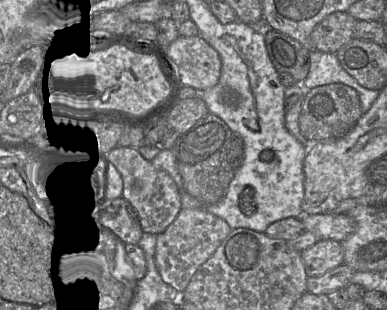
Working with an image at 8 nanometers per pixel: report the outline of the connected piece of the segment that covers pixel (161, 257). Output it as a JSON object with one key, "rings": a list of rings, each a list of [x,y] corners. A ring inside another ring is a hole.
{"rings":[[[199,208],[181,209],[168,228],[157,236],[155,263],[164,282],[183,293],[191,278],[231,232],[221,217]]]}

